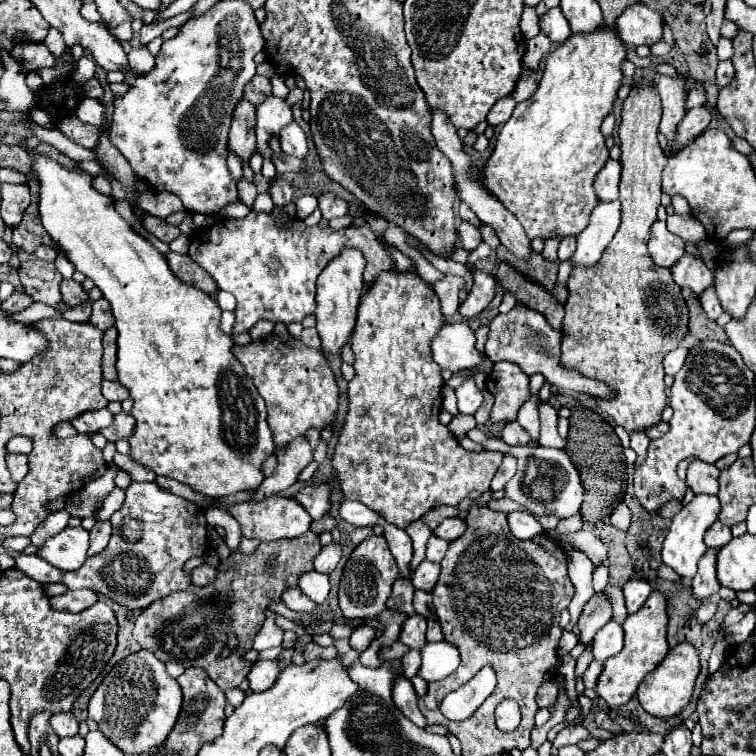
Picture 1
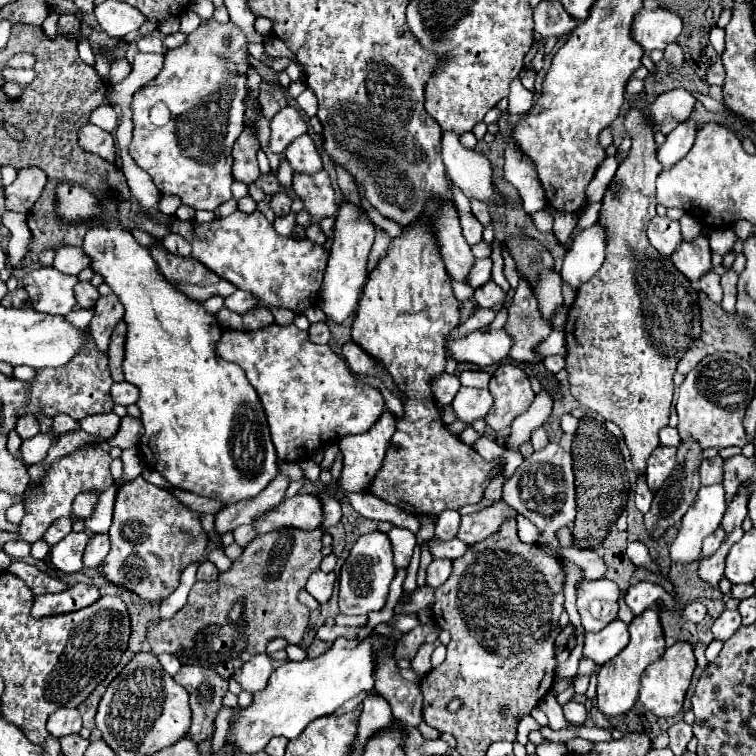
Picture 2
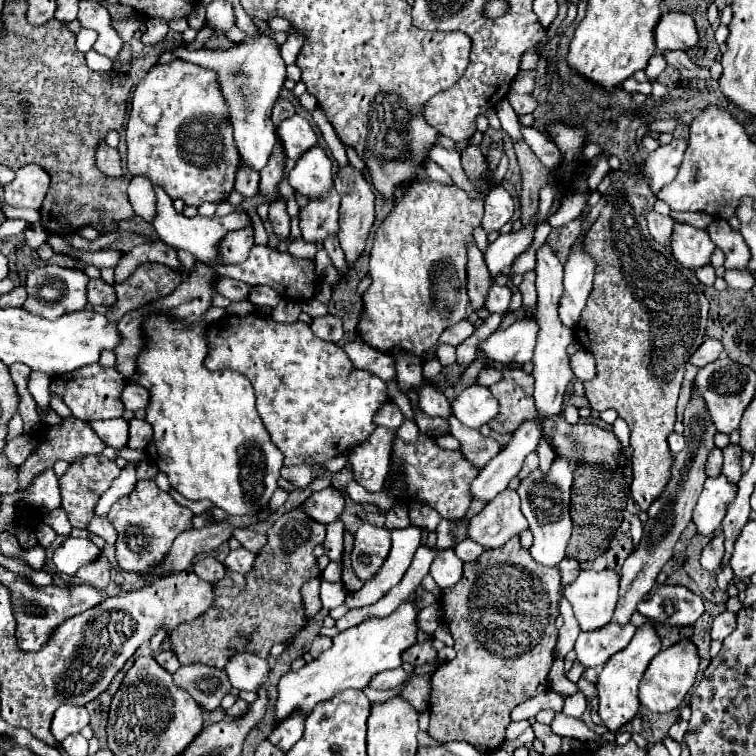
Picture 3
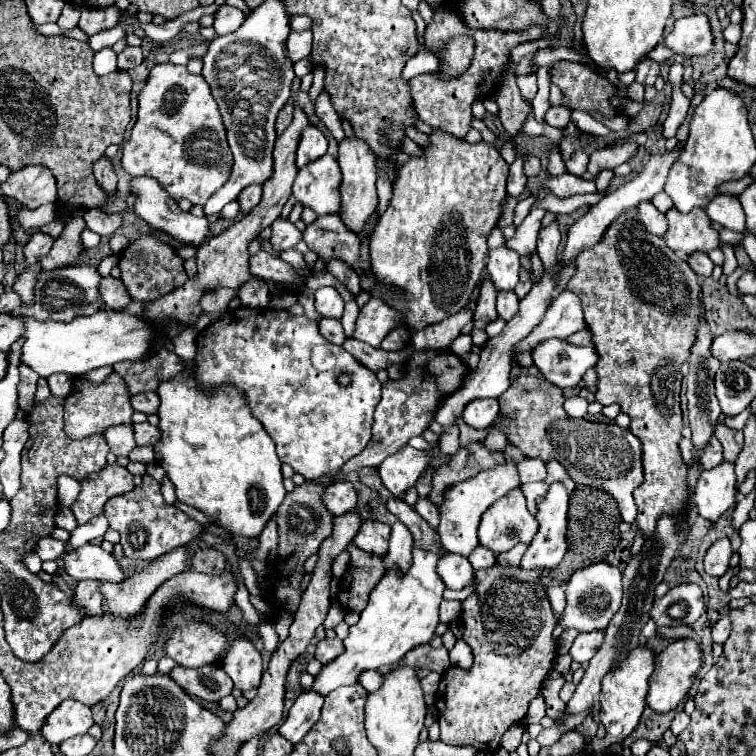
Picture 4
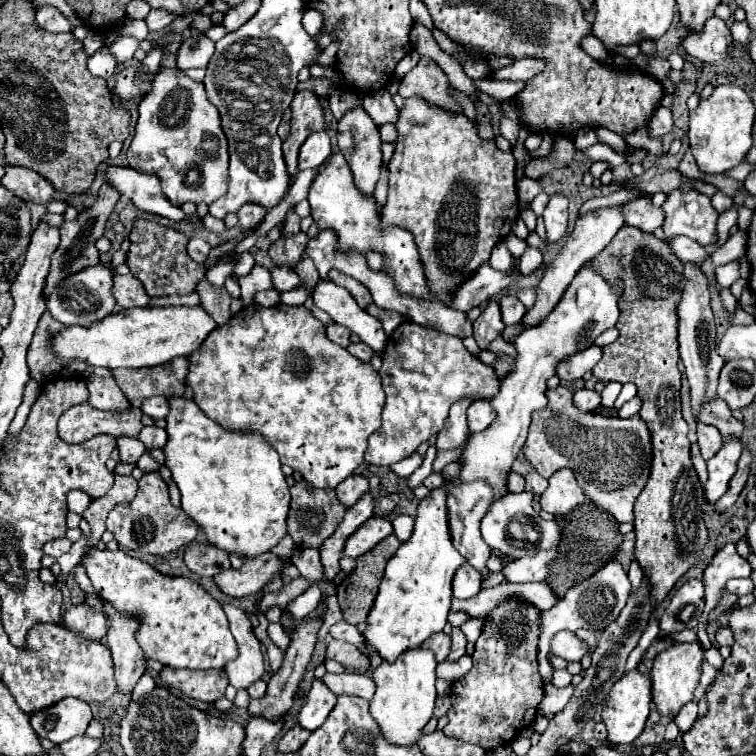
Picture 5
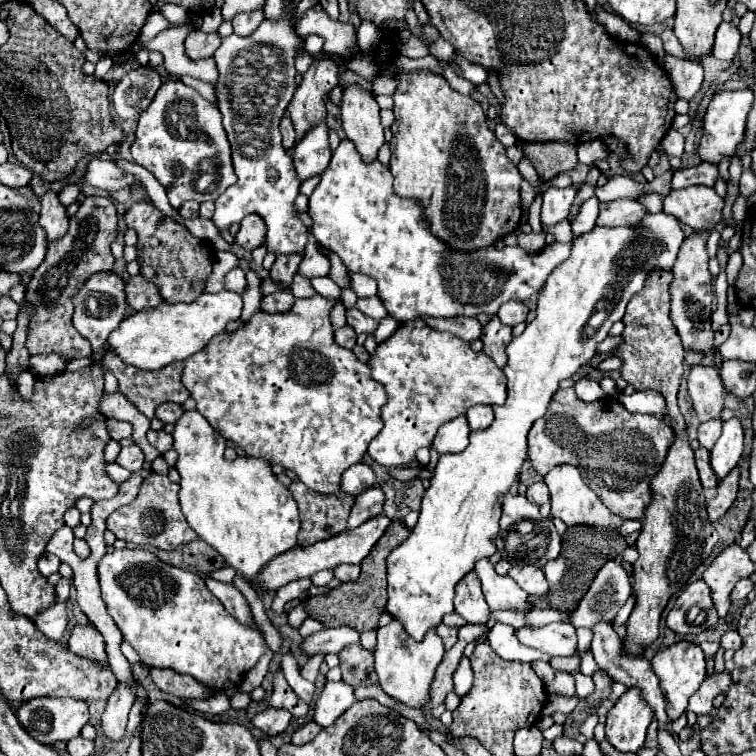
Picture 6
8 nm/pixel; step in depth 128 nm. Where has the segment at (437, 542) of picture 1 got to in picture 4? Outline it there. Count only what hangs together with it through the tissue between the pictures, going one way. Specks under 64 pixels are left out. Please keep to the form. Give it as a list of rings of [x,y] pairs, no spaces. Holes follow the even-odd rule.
[[[480,546],[480,548],[476,548],[476,552],[472,552],[472,556],[468,560],[474,566],[474,570],[484,570],[484,568],[492,568],[496,564],[496,554],[492,550]]]

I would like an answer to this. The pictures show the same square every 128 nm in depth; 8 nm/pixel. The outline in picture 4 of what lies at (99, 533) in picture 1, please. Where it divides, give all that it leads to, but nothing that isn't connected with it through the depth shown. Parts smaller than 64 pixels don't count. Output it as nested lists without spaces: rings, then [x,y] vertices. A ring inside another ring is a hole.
[[[82,580],[82,582],[76,586],[74,604],[82,610],[84,616],[100,616],[100,614],[104,614],[98,584],[92,582],[92,580]]]

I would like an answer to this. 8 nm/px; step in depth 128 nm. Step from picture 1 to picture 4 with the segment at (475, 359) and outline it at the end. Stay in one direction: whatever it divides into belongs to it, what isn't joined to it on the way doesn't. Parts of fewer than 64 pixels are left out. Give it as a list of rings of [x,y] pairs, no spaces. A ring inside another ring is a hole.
[[[564,290],[554,302],[552,308],[548,308],[548,316],[532,330],[516,348],[516,352],[528,352],[532,350],[538,342],[548,340],[548,338],[568,338],[570,334],[586,328],[582,308],[580,308],[580,298],[568,290]]]

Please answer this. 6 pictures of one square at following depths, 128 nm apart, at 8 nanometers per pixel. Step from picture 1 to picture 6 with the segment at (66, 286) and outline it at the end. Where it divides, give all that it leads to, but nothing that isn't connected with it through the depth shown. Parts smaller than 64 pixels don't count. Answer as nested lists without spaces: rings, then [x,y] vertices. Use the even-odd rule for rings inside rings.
[[[140,274],[132,276],[126,282],[128,282],[128,304],[134,310],[152,308],[152,306],[164,302],[164,298],[160,296],[160,292],[156,290],[156,284],[144,280],[144,276],[140,276]]]

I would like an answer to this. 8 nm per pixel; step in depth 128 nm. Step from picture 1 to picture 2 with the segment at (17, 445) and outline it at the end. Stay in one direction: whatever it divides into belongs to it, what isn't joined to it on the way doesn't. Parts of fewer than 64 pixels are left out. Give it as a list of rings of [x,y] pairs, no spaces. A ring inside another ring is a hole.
[[[24,414],[24,416],[18,420],[18,424],[16,424],[16,432],[20,434],[22,440],[36,436],[36,434],[40,432],[40,430],[38,430],[38,422],[36,422],[36,418],[34,418],[32,414]]]

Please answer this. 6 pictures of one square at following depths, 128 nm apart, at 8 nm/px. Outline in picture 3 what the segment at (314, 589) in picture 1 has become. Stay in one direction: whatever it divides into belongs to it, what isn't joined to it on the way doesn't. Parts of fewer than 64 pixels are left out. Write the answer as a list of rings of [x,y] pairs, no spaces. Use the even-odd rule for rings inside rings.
[[[322,582],[322,586],[320,586],[320,600],[322,600],[322,606],[324,606],[326,610],[334,610],[336,606],[344,604],[346,592],[344,592],[342,582],[336,582],[336,584]]]

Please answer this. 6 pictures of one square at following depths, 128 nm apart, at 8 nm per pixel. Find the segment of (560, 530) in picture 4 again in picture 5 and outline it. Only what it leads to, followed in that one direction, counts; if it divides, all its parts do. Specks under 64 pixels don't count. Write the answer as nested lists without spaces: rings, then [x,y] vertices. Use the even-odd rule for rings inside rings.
[[[556,550],[552,552],[538,552],[536,556],[524,556],[512,560],[504,566],[502,574],[508,582],[524,584],[524,582],[544,582],[548,578],[548,566],[556,558]]]

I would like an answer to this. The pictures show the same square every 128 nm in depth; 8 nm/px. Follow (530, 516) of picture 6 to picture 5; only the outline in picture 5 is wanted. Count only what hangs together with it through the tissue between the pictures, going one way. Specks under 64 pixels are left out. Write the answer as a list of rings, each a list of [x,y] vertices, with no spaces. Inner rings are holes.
[[[520,492],[520,494],[508,494],[500,500],[496,500],[486,516],[482,518],[482,538],[484,542],[498,552],[504,554],[512,554],[514,556],[514,548],[510,544],[508,538],[508,524],[518,518],[518,516],[532,516],[536,518],[538,514],[532,508],[534,504],[534,494],[532,492]]]

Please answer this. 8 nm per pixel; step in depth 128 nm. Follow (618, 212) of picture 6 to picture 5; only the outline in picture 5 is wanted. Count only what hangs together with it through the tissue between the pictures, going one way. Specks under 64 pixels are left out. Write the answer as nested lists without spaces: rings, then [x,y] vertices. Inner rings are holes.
[[[636,198],[622,206],[624,224],[640,228],[644,232],[656,232],[664,224],[664,214],[656,208],[650,198]]]

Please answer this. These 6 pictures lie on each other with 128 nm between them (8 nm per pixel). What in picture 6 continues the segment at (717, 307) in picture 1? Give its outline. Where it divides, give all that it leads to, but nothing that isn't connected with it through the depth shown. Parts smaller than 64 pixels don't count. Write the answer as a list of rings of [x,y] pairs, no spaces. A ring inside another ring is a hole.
[[[664,212],[648,214],[646,220],[640,222],[640,224],[636,224],[636,226],[624,226],[624,228],[594,226],[590,232],[586,232],[586,234],[574,238],[570,258],[564,260],[564,262],[560,264],[560,268],[556,268],[556,272],[552,272],[552,276],[548,276],[548,280],[546,280],[546,284],[544,284],[544,288],[542,288],[542,292],[540,292],[540,298],[538,298],[538,308],[536,308],[536,318],[534,318],[534,322],[530,322],[530,324],[526,326],[526,330],[524,330],[520,336],[512,338],[510,346],[506,348],[508,364],[504,366],[504,374],[506,374],[506,378],[508,378],[508,400],[506,400],[502,406],[494,406],[496,420],[492,422],[492,426],[488,426],[486,430],[480,430],[480,432],[472,432],[472,434],[470,434],[470,444],[468,444],[468,448],[466,448],[464,452],[458,452],[458,454],[442,454],[442,456],[438,458],[436,476],[432,476],[430,488],[426,490],[426,494],[424,494],[424,498],[422,498],[422,508],[420,508],[418,524],[414,526],[414,530],[410,532],[410,536],[408,536],[400,546],[396,546],[396,548],[390,552],[390,556],[388,556],[388,560],[386,560],[386,562],[388,562],[388,604],[386,604],[386,610],[388,610],[396,620],[400,620],[400,622],[404,624],[406,632],[408,632],[414,640],[422,640],[424,634],[426,634],[430,628],[436,628],[436,626],[442,622],[442,616],[444,616],[444,614],[454,612],[452,602],[454,602],[454,588],[458,586],[458,582],[460,582],[468,572],[474,570],[474,566],[476,566],[478,560],[490,558],[490,556],[496,552],[494,538],[500,534],[498,520],[500,520],[500,514],[502,514],[502,498],[504,498],[506,494],[518,494],[520,470],[522,470],[522,464],[524,464],[524,460],[526,460],[526,456],[528,456],[528,454],[526,454],[526,434],[528,434],[528,430],[532,428],[534,420],[538,420],[540,416],[544,416],[544,412],[546,412],[546,408],[548,408],[548,404],[550,404],[554,392],[558,390],[560,380],[574,376],[574,374],[580,370],[580,366],[588,364],[588,362],[596,356],[598,344],[610,334],[612,324],[618,322],[618,320],[622,320],[624,310],[626,310],[626,304],[630,302],[630,298],[632,298],[634,294],[638,294],[638,292],[644,288],[644,282],[646,282],[646,278],[650,276],[650,272],[654,272],[654,270],[670,270],[670,268],[672,268],[672,264],[674,264],[674,260],[676,260],[676,254],[678,254],[678,250],[680,250],[680,244],[684,242],[684,236],[686,236],[686,232],[680,228],[680,222],[678,222],[674,216],[668,216],[668,214],[664,214]],[[596,312],[604,312],[604,322],[602,322],[596,330],[590,330],[588,324],[590,324],[590,318],[592,318]]]

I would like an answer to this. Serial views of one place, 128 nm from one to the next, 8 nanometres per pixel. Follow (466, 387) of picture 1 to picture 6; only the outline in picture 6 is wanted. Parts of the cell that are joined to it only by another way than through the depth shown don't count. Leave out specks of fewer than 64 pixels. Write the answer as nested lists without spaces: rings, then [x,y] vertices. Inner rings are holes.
[[[472,406],[466,412],[466,418],[468,418],[468,424],[470,424],[472,432],[484,430],[484,428],[488,428],[492,424],[494,410],[492,410],[492,406]]]

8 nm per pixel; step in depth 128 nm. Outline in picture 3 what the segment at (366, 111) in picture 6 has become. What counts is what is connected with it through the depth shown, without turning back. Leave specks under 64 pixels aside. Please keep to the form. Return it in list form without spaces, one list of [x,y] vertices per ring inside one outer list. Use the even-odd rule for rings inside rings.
[[[344,166],[338,170],[336,178],[334,178],[334,188],[342,198],[342,206],[340,206],[340,246],[346,254],[346,260],[350,266],[354,266],[354,262],[360,258],[360,254],[364,252],[370,228],[374,224],[374,190],[372,184],[364,178],[364,174],[360,170],[356,170],[354,166]]]

